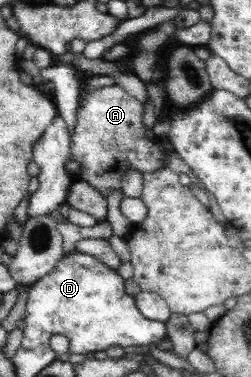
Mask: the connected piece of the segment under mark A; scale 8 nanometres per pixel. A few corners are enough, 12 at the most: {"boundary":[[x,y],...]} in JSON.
{"boundary":[[116,83],[79,97],[75,180],[105,198],[166,167],[144,105]]}

